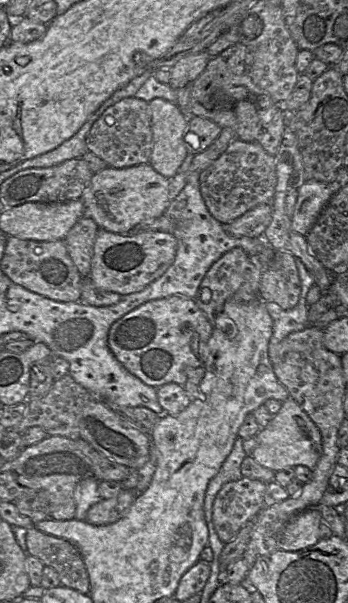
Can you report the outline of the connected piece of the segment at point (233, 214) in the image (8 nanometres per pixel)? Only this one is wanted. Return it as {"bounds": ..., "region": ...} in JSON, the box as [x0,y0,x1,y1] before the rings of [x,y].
{"bounds":[200,140,277,224],"region":[[[233,140],[227,149],[200,172],[200,192],[210,214],[227,224],[261,204],[272,203],[276,192],[277,174],[274,156],[256,142]]]}

